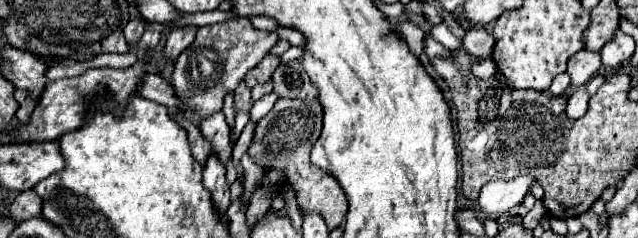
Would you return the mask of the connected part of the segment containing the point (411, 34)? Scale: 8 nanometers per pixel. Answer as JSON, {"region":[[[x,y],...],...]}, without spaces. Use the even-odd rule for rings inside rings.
{"region":[[[405,22],[405,32],[403,32],[403,36],[405,36],[405,40],[407,40],[411,52],[419,56],[421,50],[423,50],[423,38],[425,38],[425,32],[419,30],[413,22]]]}

